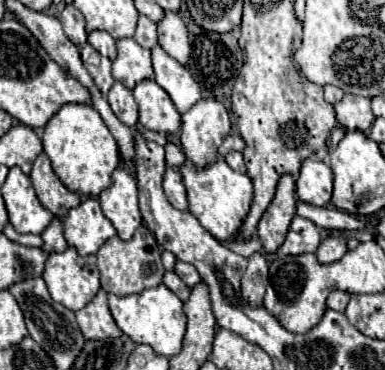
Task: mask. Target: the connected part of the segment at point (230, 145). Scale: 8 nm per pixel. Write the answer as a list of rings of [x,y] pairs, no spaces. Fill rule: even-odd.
[[[231,135],[231,137],[227,137],[225,141],[223,141],[223,145],[221,145],[221,149],[219,149],[219,155],[227,155],[229,151],[243,151],[245,149],[245,141],[243,141],[243,137],[241,135]]]

